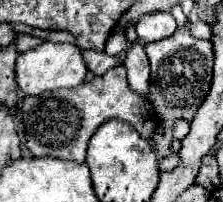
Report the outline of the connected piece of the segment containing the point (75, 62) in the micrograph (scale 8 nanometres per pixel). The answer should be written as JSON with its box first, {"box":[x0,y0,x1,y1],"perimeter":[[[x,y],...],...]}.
{"box":[17,42,87,96],"perimeter":[[[43,42],[41,46],[21,52],[17,58],[17,84],[23,94],[41,96],[45,92],[61,90],[61,88],[77,88],[85,82],[87,66],[83,62],[81,50],[75,44],[57,44],[57,42]]]}

